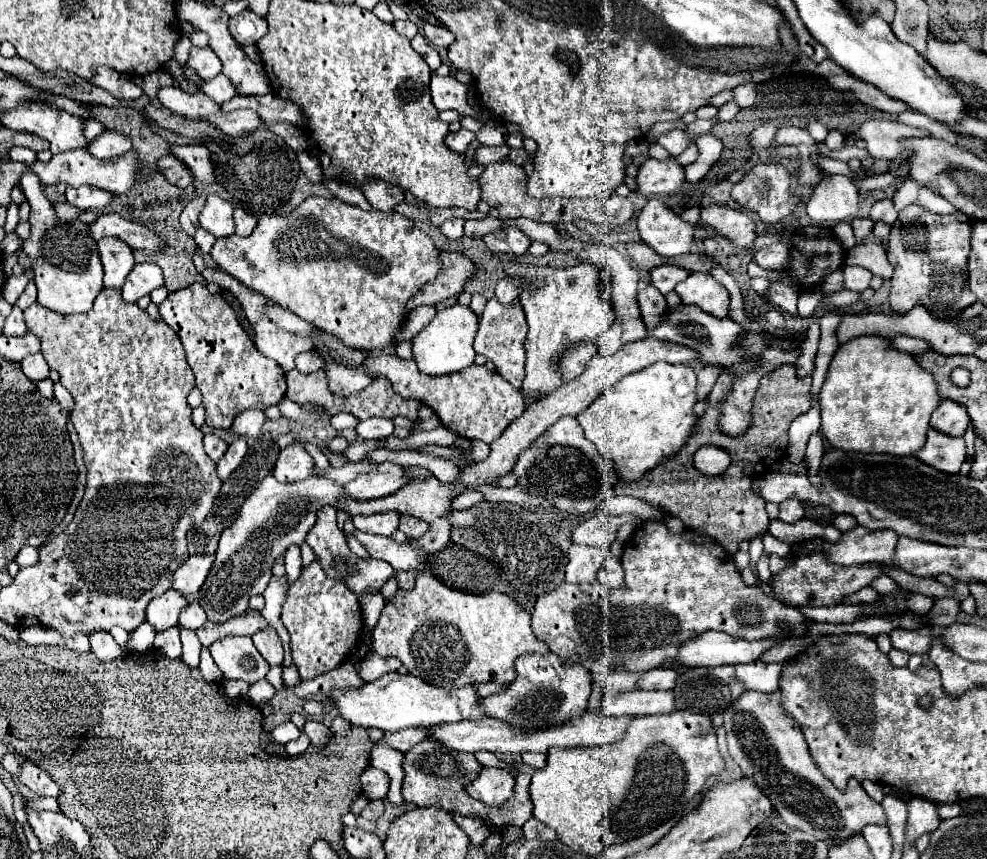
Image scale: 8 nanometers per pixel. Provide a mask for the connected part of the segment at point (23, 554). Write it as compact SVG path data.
M26 546L26 548L20 550L20 554L16 556L14 562L16 562L20 568L24 568L24 566L32 566L32 564L38 562L38 550L32 548L32 546Z

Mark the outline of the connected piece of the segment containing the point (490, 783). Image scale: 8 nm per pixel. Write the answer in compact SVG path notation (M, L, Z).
M482 768L472 782L464 784L464 792L486 806L502 808L514 794L514 786L516 778L510 772L502 768Z

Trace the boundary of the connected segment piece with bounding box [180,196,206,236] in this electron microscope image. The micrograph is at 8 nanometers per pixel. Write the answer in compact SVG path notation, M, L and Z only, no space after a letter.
M200 196L200 198L194 198L192 202L188 202L180 214L180 224L182 224L182 230L190 236L194 236L194 232L200 228L200 222L198 222L198 214L204 206L206 198Z

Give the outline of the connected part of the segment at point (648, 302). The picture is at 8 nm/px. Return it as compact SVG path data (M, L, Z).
M650 282L646 290L642 290L638 294L638 304L642 310L642 320L646 324L646 328L654 328L660 320L660 316L666 312L666 300L664 296L658 292L658 288L654 288L654 284Z

